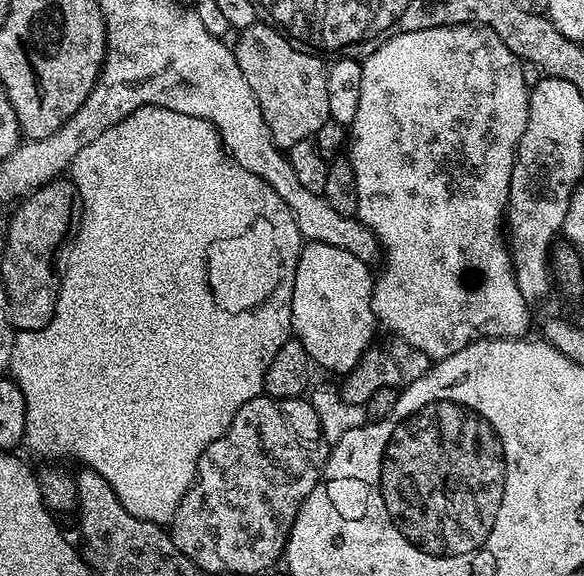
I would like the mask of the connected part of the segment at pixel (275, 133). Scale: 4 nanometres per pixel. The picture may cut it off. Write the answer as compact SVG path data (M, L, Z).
M258 21L236 36L237 64L255 95L255 101L267 121L273 144L288 149L303 139L312 140L329 120L327 109L327 63L320 54L289 42L276 26L264 27Z

